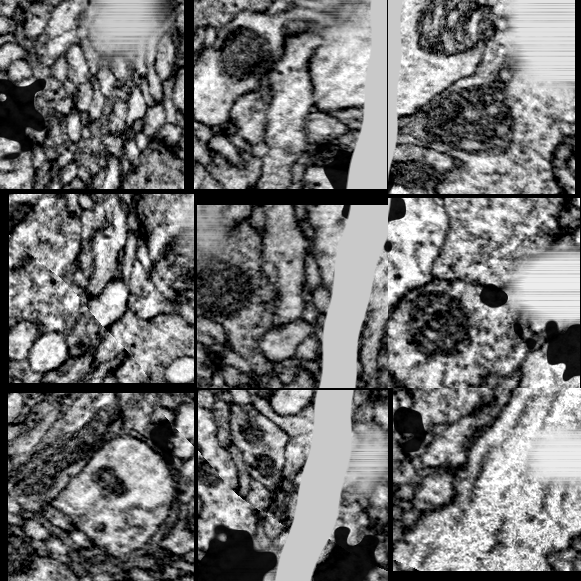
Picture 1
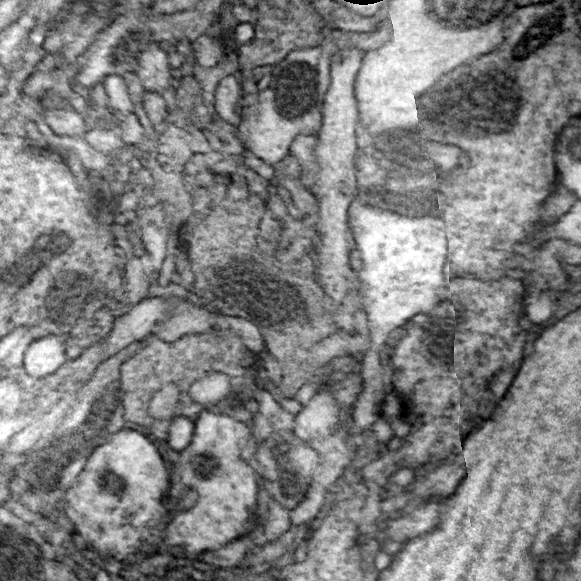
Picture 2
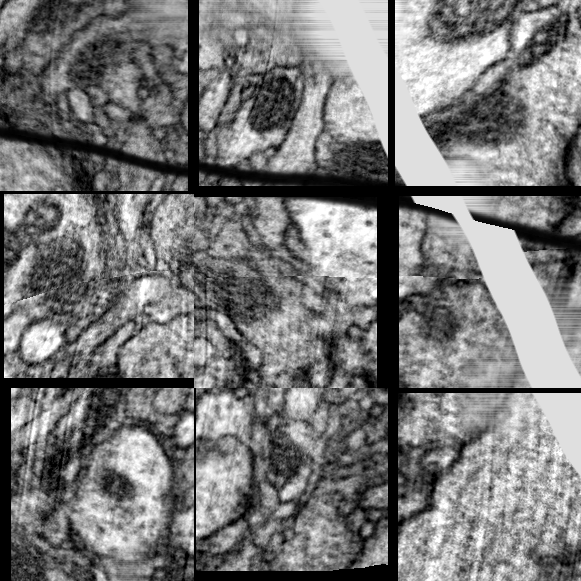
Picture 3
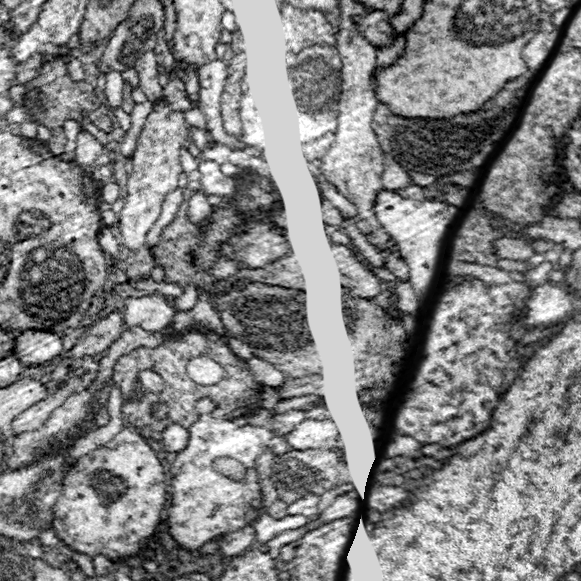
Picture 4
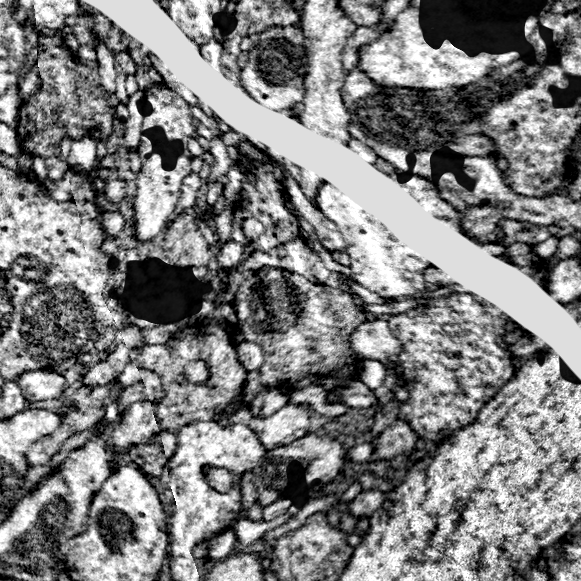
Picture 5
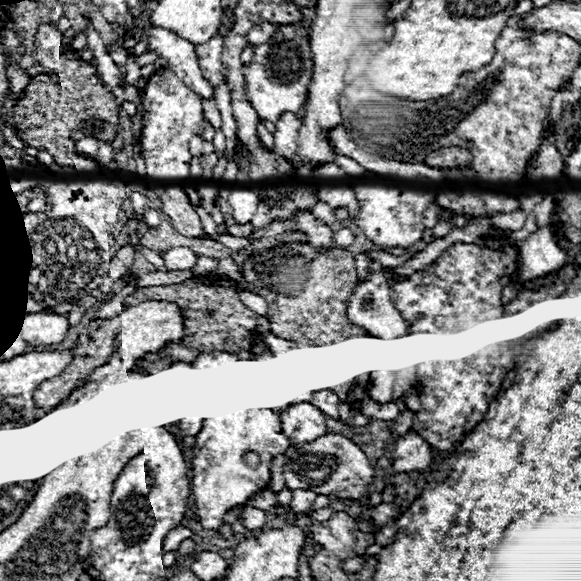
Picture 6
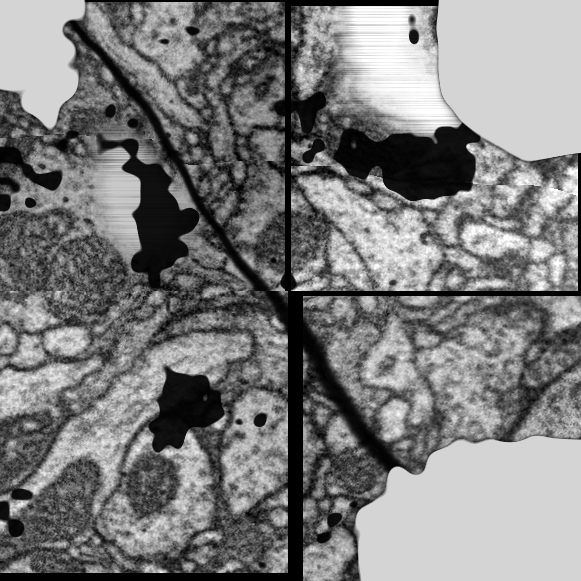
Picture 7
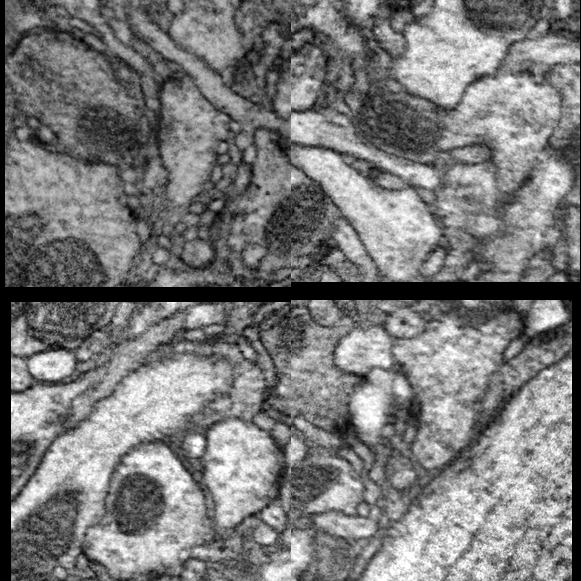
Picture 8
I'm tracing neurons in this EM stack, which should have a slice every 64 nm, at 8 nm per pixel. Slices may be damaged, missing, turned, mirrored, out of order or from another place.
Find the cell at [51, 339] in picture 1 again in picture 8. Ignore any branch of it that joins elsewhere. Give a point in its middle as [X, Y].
[51, 366]

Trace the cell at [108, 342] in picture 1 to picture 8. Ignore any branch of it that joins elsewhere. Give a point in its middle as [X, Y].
[201, 316]

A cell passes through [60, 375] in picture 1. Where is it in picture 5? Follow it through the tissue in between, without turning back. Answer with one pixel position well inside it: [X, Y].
[111, 368]

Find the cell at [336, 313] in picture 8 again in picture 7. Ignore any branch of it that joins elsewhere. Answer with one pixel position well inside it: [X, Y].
[343, 308]

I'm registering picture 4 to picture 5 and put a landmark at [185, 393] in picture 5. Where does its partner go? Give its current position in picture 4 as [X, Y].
[195, 390]

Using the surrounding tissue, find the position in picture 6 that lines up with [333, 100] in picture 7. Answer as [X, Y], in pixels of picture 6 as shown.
[355, 82]

